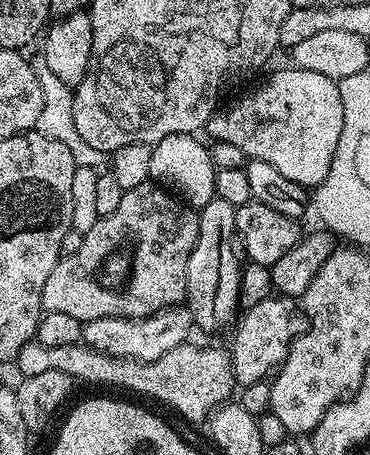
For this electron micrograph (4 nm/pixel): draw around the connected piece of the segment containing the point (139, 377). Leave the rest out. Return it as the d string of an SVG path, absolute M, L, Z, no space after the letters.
M31 342L20 350L16 367L23 377L43 373L44 370L60 370L78 382L83 380L86 384L127 388L130 392L139 392L167 404L186 420L203 422L209 421L214 410L227 403L236 389L231 353L222 348L197 348L194 342L176 346L176 350L168 350L168 354L160 354L160 358L145 362L109 356L81 342L72 346L44 346Z

